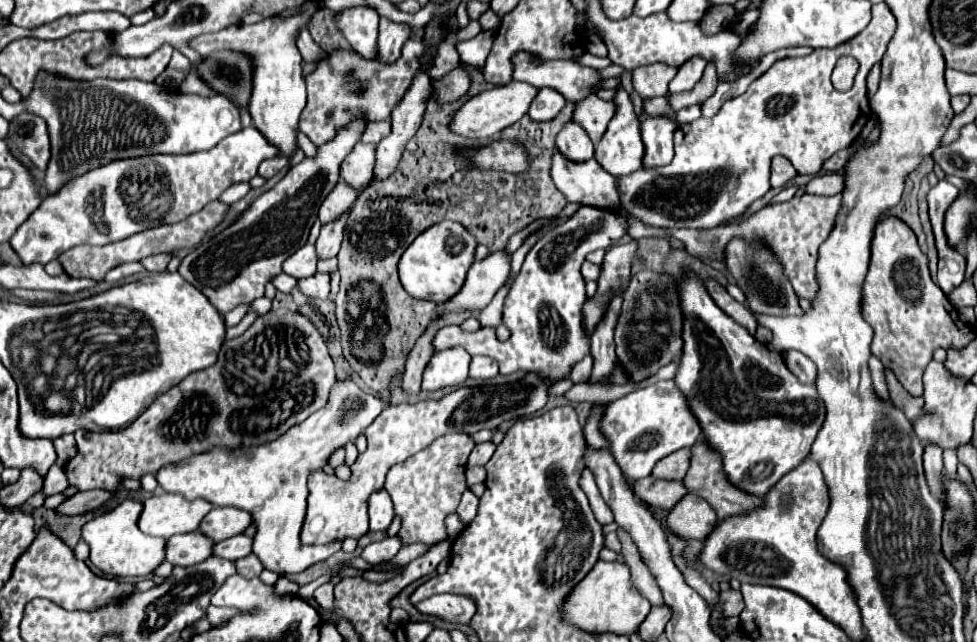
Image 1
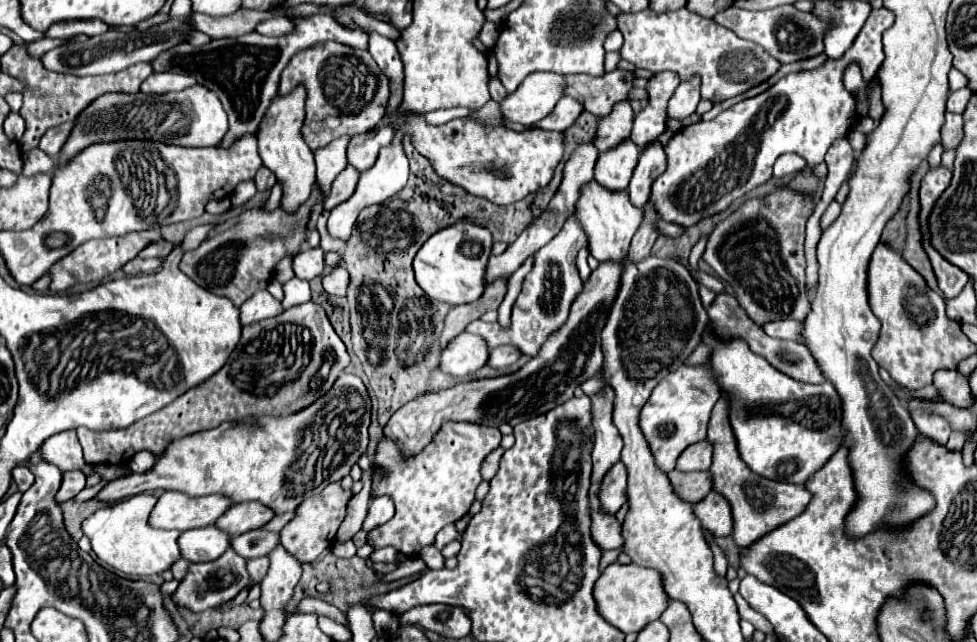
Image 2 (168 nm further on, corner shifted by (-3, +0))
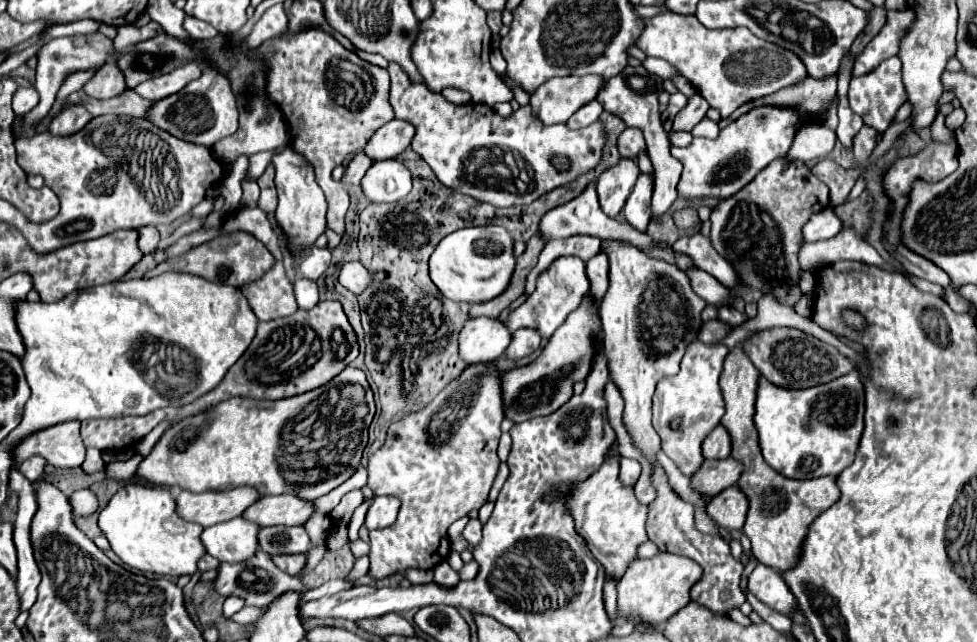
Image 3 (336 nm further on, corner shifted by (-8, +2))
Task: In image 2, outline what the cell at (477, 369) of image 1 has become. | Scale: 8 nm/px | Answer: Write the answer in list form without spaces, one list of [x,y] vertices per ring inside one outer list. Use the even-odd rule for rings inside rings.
[[[502,345],[502,347],[496,347],[490,351],[490,357],[488,357],[488,365],[492,369],[506,369],[510,367],[512,363],[516,363],[520,359],[520,351],[510,347],[510,345]]]

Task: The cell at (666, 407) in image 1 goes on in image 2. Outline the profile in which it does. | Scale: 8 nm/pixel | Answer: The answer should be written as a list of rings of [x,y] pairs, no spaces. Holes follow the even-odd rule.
[[[680,365],[676,371],[666,375],[660,385],[652,391],[650,399],[642,407],[640,429],[646,437],[650,451],[654,453],[654,463],[664,473],[672,471],[678,455],[692,443],[706,439],[706,427],[714,403],[720,399],[720,389],[714,383],[710,365],[688,367]]]

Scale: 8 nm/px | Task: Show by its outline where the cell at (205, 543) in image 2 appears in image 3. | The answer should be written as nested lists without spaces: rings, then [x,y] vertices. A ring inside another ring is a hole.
[[[235,517],[227,523],[217,523],[203,531],[203,543],[207,553],[225,563],[241,563],[247,561],[259,549],[259,531],[261,527]]]

